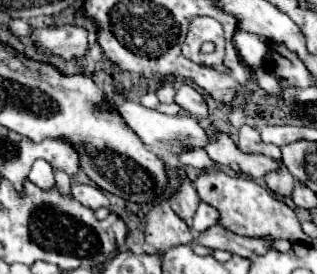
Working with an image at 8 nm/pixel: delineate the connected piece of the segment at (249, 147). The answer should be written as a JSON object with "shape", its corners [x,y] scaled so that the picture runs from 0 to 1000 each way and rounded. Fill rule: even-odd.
{"shape":[[[770,456],[757,478],[757,515],[751,515],[751,544],[770,551],[770,558],[820,558],[820,566],[839,566],[839,573],[858,573],[858,580],[883,580],[883,544],[871,529],[839,529],[826,507],[820,507],[820,485],[782,456]]]}

